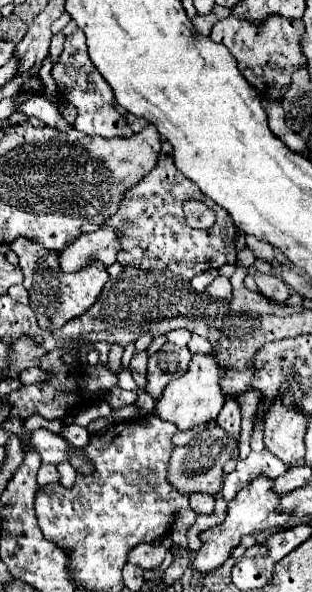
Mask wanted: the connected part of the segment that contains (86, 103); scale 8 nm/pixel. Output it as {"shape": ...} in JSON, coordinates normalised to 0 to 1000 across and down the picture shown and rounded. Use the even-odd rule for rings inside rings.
{"shape":[[[244,49],[231,59],[212,63],[205,86],[167,113],[167,130],[179,137],[179,157],[199,171],[231,174],[250,184],[250,198],[237,215],[282,228],[327,228],[327,231],[417,231],[423,218],[397,194],[385,194],[365,181],[365,157],[359,147],[333,137],[314,117],[295,110],[282,86],[276,86],[276,63],[263,49]]]}

